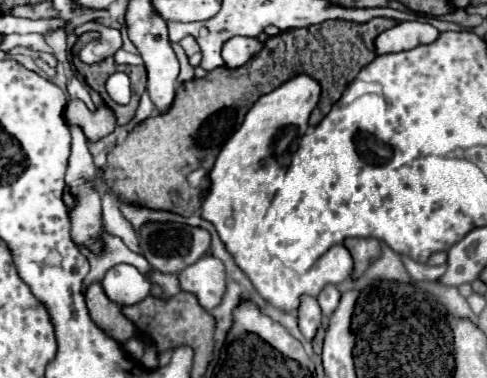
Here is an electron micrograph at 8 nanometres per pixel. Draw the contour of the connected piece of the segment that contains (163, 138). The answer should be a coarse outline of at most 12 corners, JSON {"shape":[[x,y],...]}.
{"shape":[[327,20],[269,38],[235,70],[181,84],[137,124],[103,180],[121,200],[191,216],[257,98],[297,74],[319,120],[399,20]]}

